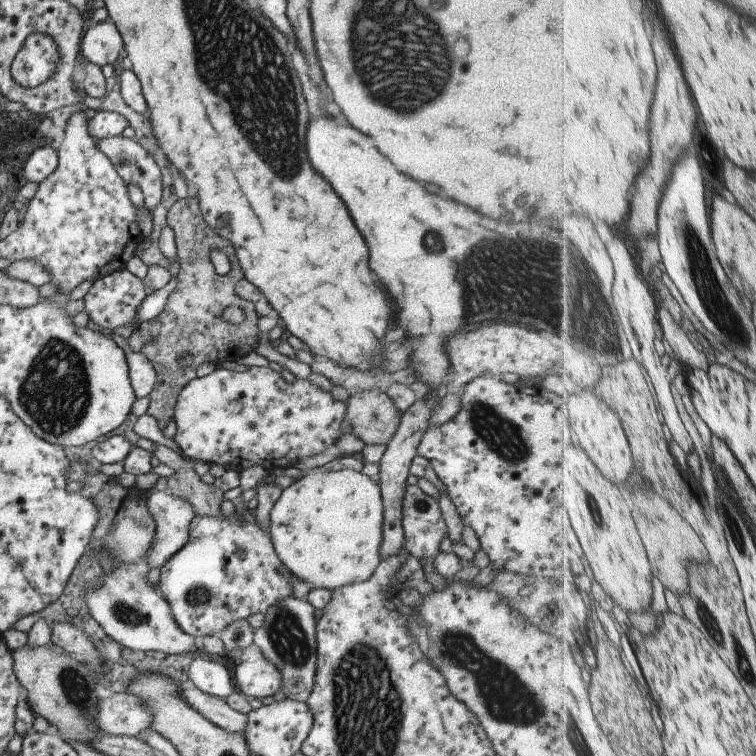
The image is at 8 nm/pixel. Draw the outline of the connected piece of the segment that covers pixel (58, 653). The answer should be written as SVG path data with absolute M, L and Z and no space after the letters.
M25 644L22 648L18 648L18 650L12 652L12 658L14 662L14 674L16 674L16 678L22 688L26 688L28 691L27 703L30 705L35 716L40 716L48 724L56 726L61 732L64 742L68 742L68 744L70 744L69 742L77 742L78 744L83 744L86 747L94 749L92 742L98 741L98 736L103 735L103 733L98 730L98 726L94 722L100 698L98 698L96 693L98 680L91 669L79 657L71 656L51 644L42 647Z

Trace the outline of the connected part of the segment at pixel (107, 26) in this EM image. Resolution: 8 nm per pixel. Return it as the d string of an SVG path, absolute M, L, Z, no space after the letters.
M113 22L90 23L82 38L84 58L99 67L113 64L120 56L122 46L122 35Z

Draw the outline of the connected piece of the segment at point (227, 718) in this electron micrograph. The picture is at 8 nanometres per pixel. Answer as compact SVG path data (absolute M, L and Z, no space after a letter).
M191 684L182 687L182 698L188 706L198 710L216 726L230 734L240 734L246 740L244 730L248 724L247 714L232 709L224 699L206 694Z

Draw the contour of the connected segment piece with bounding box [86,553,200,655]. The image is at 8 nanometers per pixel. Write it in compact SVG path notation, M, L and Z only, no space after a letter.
M148 553L134 564L122 564L114 560L114 568L110 574L104 574L104 580L98 588L86 590L86 602L90 614L112 640L135 651L162 652L169 655L198 655L194 637L186 634L176 624L171 615L168 602L156 584L150 582L148 572Z

